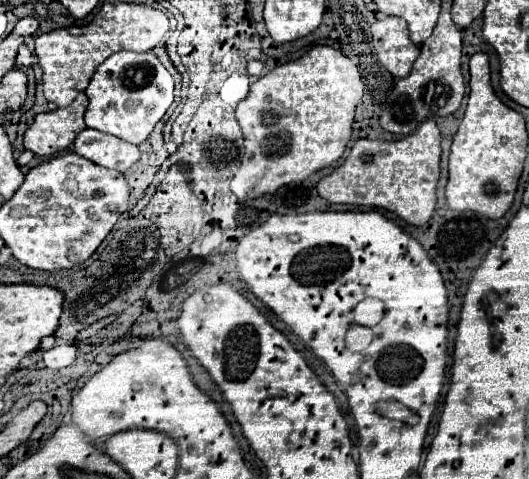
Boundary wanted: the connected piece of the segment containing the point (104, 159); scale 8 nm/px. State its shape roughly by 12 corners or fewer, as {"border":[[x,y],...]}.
{"border":[[91,128],[73,150],[119,172],[139,160],[135,144]]}

